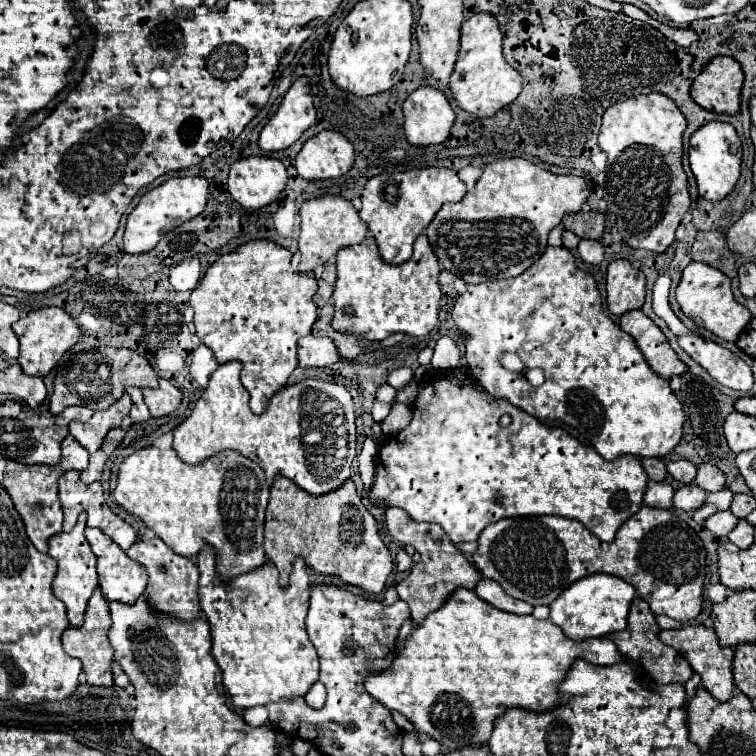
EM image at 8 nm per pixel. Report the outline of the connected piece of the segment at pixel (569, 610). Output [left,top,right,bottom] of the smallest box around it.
[551,575,635,639]

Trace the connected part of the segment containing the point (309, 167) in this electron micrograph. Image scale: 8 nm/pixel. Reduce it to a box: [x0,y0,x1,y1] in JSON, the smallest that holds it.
[295,131,355,179]

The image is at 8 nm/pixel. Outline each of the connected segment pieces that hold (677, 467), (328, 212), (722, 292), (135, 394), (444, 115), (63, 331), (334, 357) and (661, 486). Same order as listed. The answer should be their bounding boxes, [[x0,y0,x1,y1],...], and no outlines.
[[667,459,697,483],[299,195,367,273],[675,261,751,341],[127,389,149,423],[403,85,455,145],[13,307,81,375],[299,335,339,367],[643,481,673,509]]

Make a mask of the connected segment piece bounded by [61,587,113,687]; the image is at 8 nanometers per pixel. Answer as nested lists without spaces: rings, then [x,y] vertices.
[[[99,587],[95,589],[93,597],[89,599],[87,611],[85,611],[85,619],[83,625],[79,627],[67,627],[63,631],[63,649],[67,655],[81,659],[83,663],[83,671],[87,673],[87,683],[91,685],[105,685],[111,687],[113,685],[113,673],[111,673],[111,665],[113,665],[113,651],[111,651],[111,643],[107,639],[111,629],[111,617],[109,617],[109,603],[107,599],[103,599],[103,593],[99,591]]]

